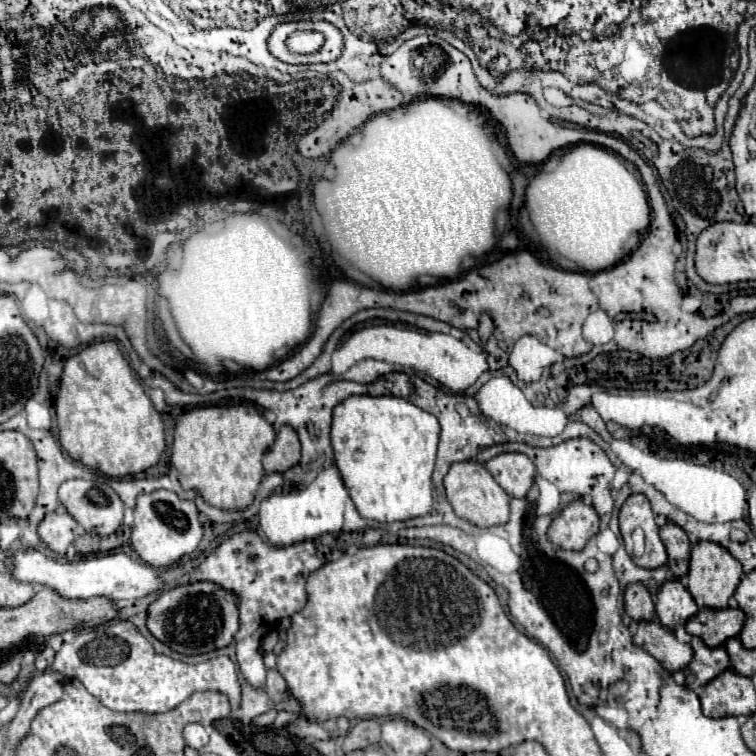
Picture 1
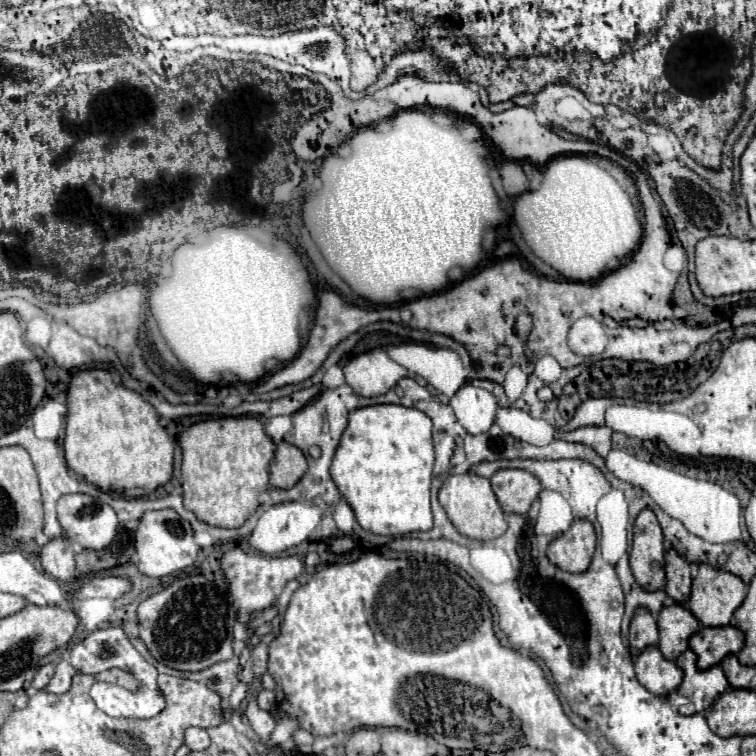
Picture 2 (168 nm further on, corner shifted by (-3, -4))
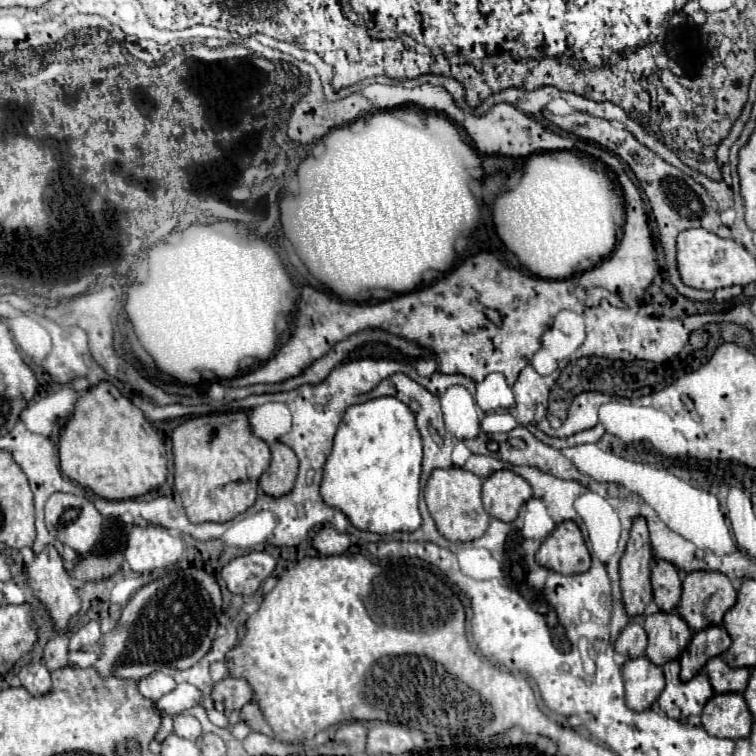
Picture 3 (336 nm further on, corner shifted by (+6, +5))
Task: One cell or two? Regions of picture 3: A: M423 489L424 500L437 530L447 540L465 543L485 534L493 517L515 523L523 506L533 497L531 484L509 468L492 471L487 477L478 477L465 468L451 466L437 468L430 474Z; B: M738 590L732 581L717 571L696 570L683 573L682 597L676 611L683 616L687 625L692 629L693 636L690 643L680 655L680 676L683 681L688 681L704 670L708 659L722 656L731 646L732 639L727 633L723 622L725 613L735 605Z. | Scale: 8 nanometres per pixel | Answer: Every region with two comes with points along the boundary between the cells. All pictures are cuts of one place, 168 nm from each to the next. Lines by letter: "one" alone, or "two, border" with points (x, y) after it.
A: two, border (483, 478), (481, 502), (491, 518)
B: two, border (722, 624), (712, 624), (693, 632)

